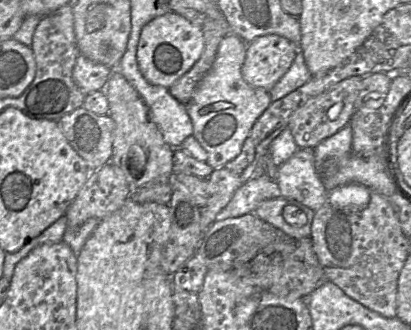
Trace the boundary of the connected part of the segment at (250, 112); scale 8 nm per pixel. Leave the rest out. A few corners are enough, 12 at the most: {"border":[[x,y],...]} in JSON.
{"border":[[225,36],[186,105],[213,169],[237,157],[269,92]]}

